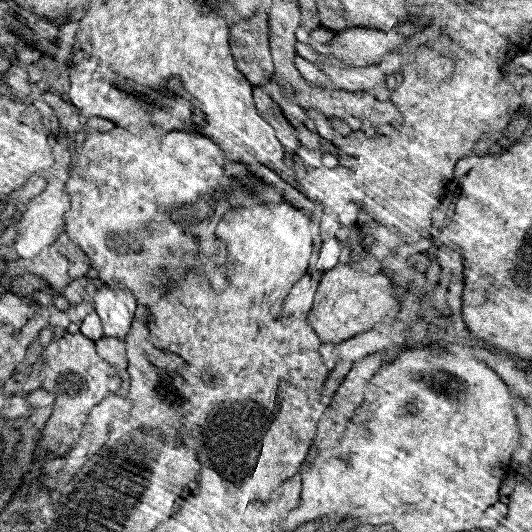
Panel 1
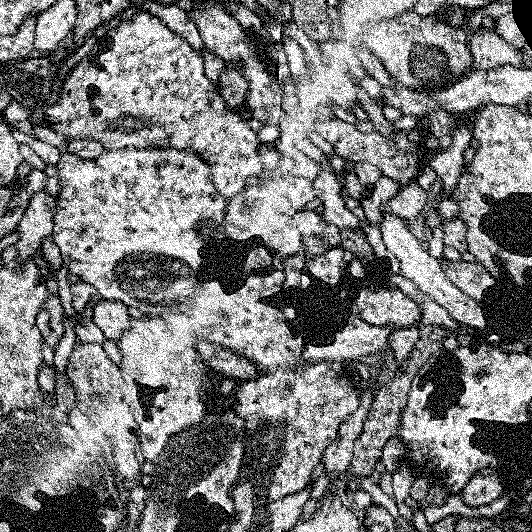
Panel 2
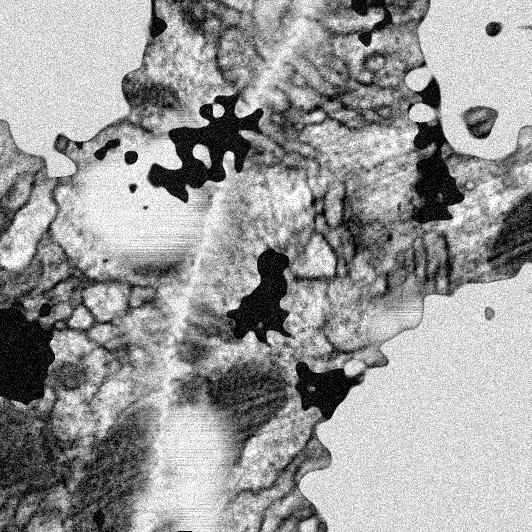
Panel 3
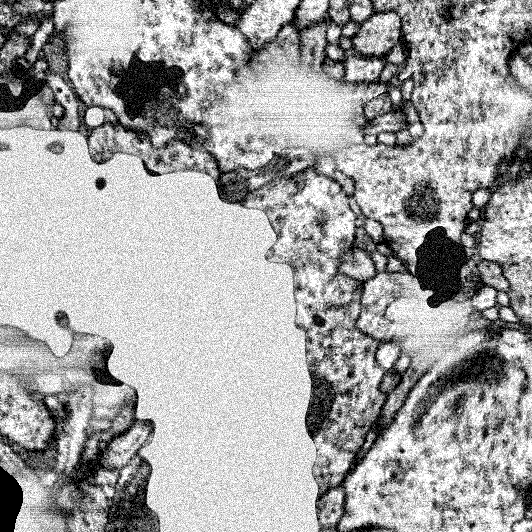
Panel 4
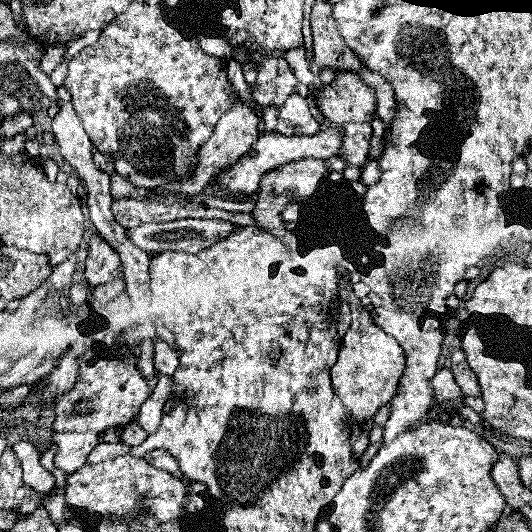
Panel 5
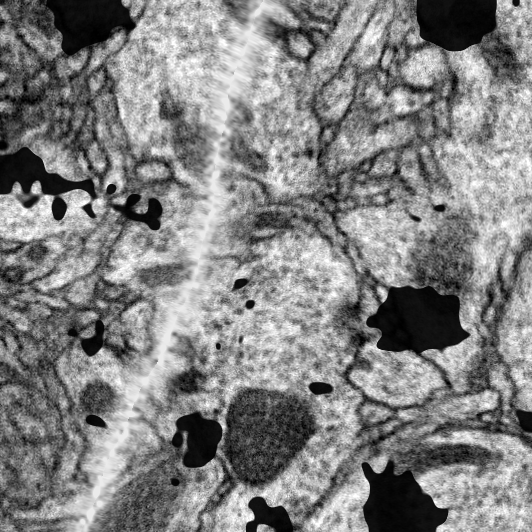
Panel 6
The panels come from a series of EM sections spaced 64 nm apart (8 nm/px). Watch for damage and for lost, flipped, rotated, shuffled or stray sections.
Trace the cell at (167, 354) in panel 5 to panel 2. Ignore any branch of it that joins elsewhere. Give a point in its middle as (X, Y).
(223, 363)

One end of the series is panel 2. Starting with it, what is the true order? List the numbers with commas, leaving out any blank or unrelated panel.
2, 3, 1, 4, 6, 5

